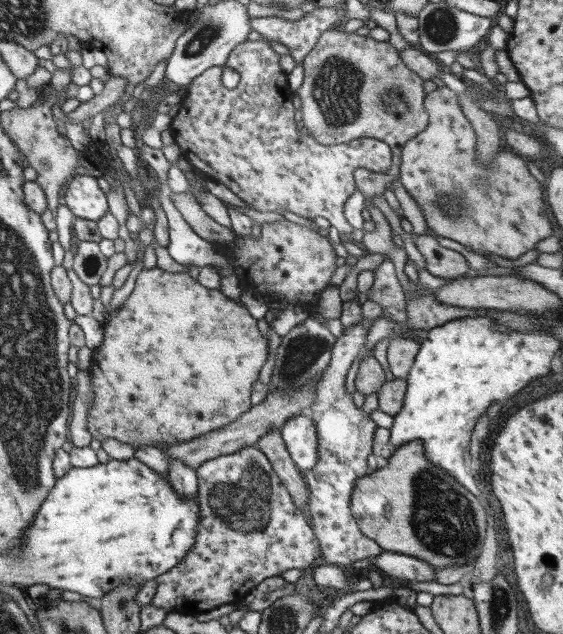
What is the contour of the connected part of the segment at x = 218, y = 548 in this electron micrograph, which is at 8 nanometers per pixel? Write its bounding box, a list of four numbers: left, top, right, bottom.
[150,446,321,613]

